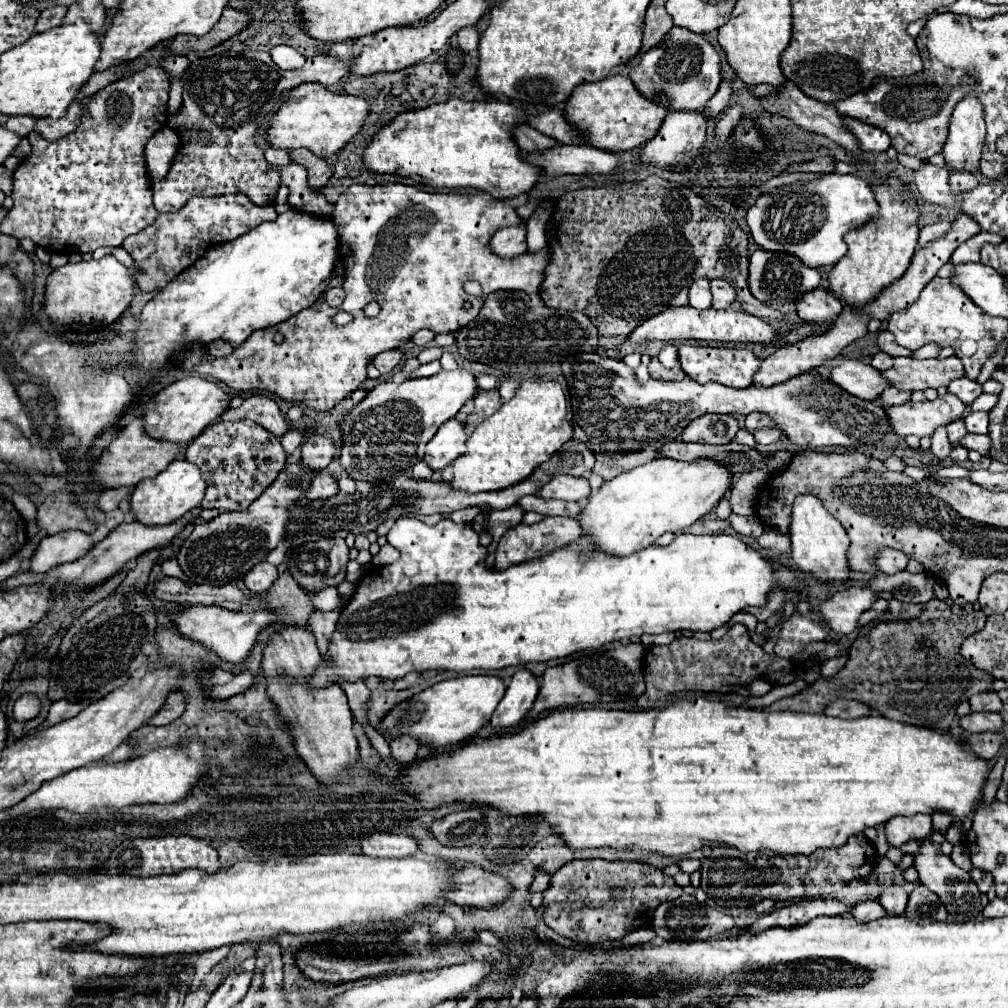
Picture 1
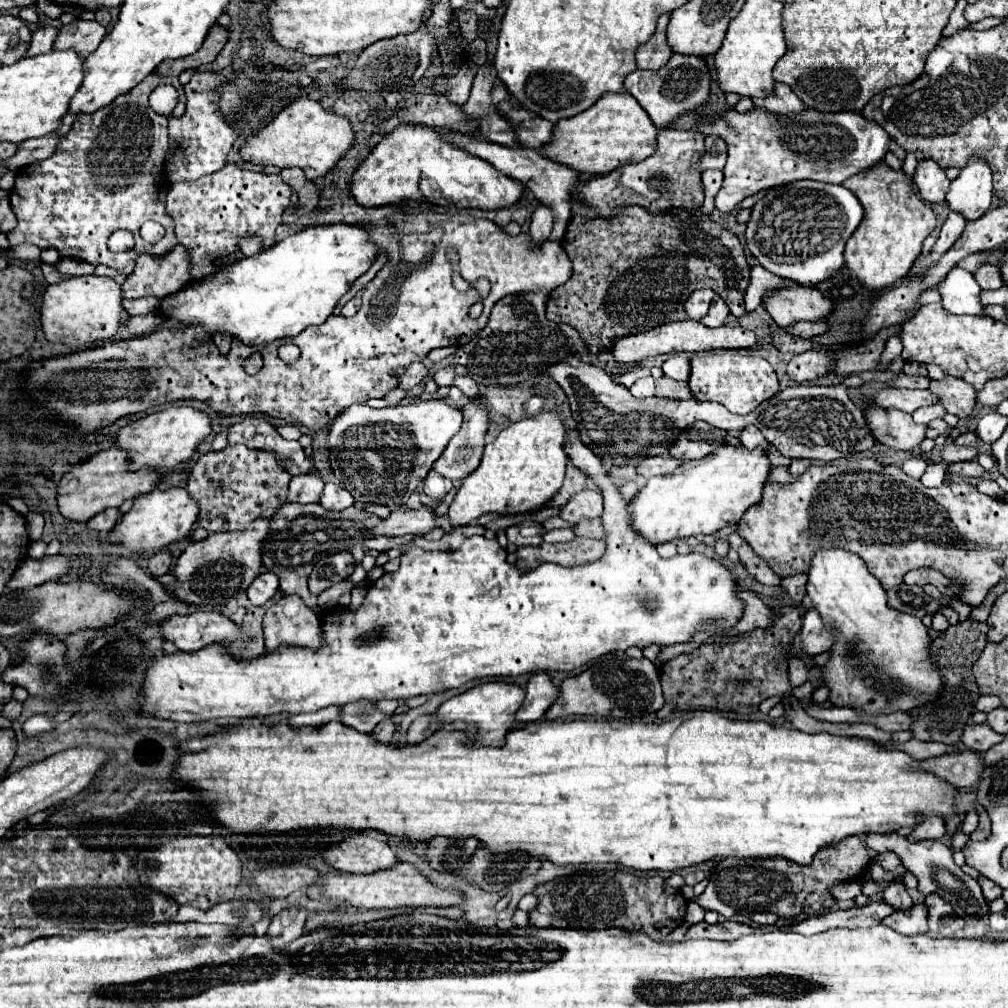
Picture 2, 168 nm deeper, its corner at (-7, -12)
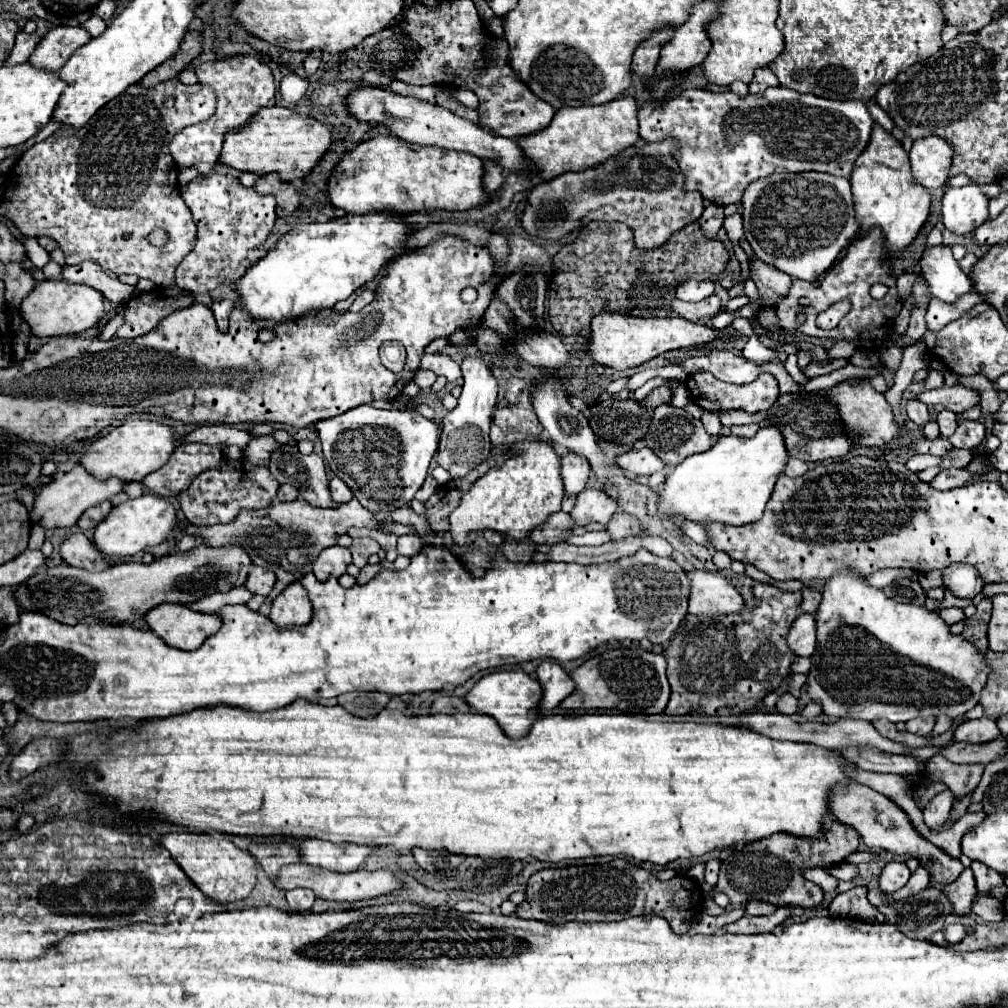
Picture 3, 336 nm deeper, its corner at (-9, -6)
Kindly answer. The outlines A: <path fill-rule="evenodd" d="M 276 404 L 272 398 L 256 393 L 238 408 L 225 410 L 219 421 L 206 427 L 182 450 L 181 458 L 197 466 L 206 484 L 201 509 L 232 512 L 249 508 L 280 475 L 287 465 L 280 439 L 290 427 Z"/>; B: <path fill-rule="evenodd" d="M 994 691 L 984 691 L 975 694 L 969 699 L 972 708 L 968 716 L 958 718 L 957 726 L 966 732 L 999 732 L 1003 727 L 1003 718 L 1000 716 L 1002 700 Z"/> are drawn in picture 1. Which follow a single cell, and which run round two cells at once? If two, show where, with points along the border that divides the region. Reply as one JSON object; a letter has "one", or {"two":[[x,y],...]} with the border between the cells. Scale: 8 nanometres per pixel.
{"A":{"two":[[221,419],[231,421],[250,419],[279,439]]},"B":{"two":[[972,711],[993,711],[999,713]]}}

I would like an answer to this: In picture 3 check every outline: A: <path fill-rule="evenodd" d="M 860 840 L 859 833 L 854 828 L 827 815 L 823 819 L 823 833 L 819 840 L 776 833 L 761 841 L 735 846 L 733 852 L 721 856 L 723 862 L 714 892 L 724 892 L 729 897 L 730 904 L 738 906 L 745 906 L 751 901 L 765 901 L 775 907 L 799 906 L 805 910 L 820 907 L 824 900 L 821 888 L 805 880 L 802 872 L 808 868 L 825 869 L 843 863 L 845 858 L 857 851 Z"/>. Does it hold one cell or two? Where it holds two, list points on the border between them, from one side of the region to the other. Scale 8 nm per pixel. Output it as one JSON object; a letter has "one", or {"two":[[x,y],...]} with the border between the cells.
{"A":"one"}

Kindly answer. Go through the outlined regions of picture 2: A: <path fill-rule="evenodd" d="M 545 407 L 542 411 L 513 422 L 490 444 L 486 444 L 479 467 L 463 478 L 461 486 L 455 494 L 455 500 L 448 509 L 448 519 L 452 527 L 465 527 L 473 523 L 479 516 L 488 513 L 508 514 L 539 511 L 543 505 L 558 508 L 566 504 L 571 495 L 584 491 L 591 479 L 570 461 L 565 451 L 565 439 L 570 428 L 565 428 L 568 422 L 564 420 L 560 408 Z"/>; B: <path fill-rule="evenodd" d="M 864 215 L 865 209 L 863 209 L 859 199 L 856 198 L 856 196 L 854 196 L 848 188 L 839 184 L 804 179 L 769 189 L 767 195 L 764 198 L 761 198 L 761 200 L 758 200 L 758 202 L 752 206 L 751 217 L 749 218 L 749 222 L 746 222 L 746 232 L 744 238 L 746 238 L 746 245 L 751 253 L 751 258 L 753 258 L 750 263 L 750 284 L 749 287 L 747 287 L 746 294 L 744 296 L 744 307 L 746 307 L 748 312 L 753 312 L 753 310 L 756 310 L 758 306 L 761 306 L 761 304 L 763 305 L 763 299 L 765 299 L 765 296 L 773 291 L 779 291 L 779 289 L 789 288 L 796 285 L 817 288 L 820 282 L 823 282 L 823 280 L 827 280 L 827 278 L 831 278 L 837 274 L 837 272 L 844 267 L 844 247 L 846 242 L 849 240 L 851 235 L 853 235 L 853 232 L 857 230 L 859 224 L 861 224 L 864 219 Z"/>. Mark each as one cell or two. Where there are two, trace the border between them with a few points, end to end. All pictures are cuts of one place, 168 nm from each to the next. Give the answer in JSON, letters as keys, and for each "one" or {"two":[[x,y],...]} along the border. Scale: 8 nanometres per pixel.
{"A":{"two":[[569,460],[566,463],[562,483],[546,504]]},"B":{"two":[[753,260],[755,259],[772,273],[787,277],[796,284]]}}

